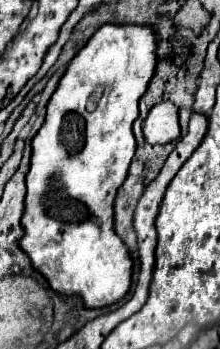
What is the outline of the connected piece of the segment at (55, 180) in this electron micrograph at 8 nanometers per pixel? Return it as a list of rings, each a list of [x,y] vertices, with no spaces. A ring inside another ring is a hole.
[[[103,24],[93,36],[91,40],[77,52],[77,56],[69,62],[69,68],[65,72],[65,76],[61,78],[57,90],[53,92],[49,104],[47,104],[47,118],[45,124],[41,126],[41,130],[37,132],[37,136],[33,138],[33,156],[31,156],[31,168],[27,172],[25,184],[27,184],[27,196],[25,196],[25,214],[23,214],[23,228],[25,228],[25,236],[21,240],[21,248],[23,252],[29,256],[33,268],[37,272],[41,272],[45,276],[45,280],[49,282],[49,286],[61,294],[61,296],[79,296],[83,298],[83,306],[85,308],[105,308],[105,306],[113,306],[117,304],[129,290],[131,286],[131,268],[133,262],[129,258],[127,246],[119,240],[119,236],[115,236],[113,230],[113,200],[115,200],[115,192],[117,188],[123,184],[125,176],[127,176],[127,168],[129,162],[135,154],[135,136],[133,136],[133,122],[139,116],[139,98],[143,96],[143,92],[147,90],[147,84],[151,82],[153,74],[155,74],[155,66],[157,66],[157,38],[155,38],[155,28],[151,24]]]

